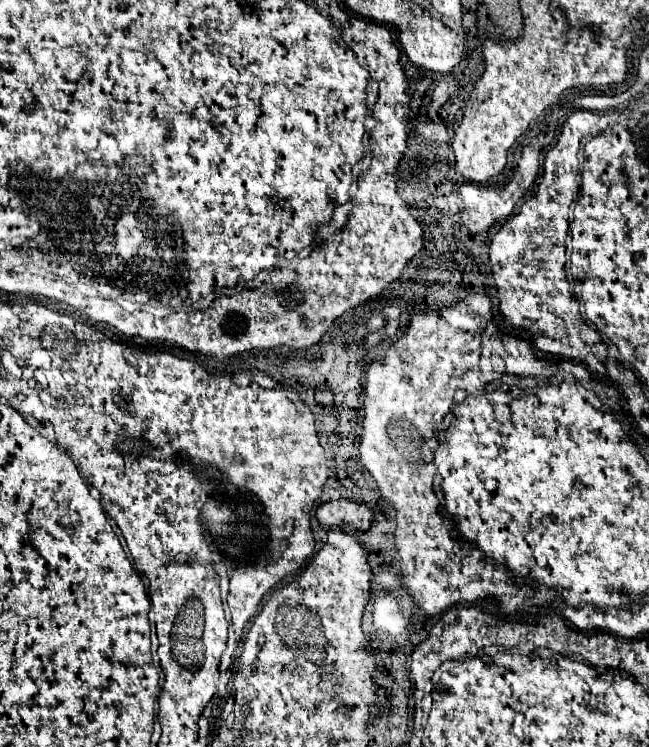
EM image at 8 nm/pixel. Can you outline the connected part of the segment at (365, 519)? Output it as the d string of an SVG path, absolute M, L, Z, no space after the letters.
M331 500L317 508L317 520L323 526L355 526L361 532L369 530L373 522L373 512L365 504L351 500Z

